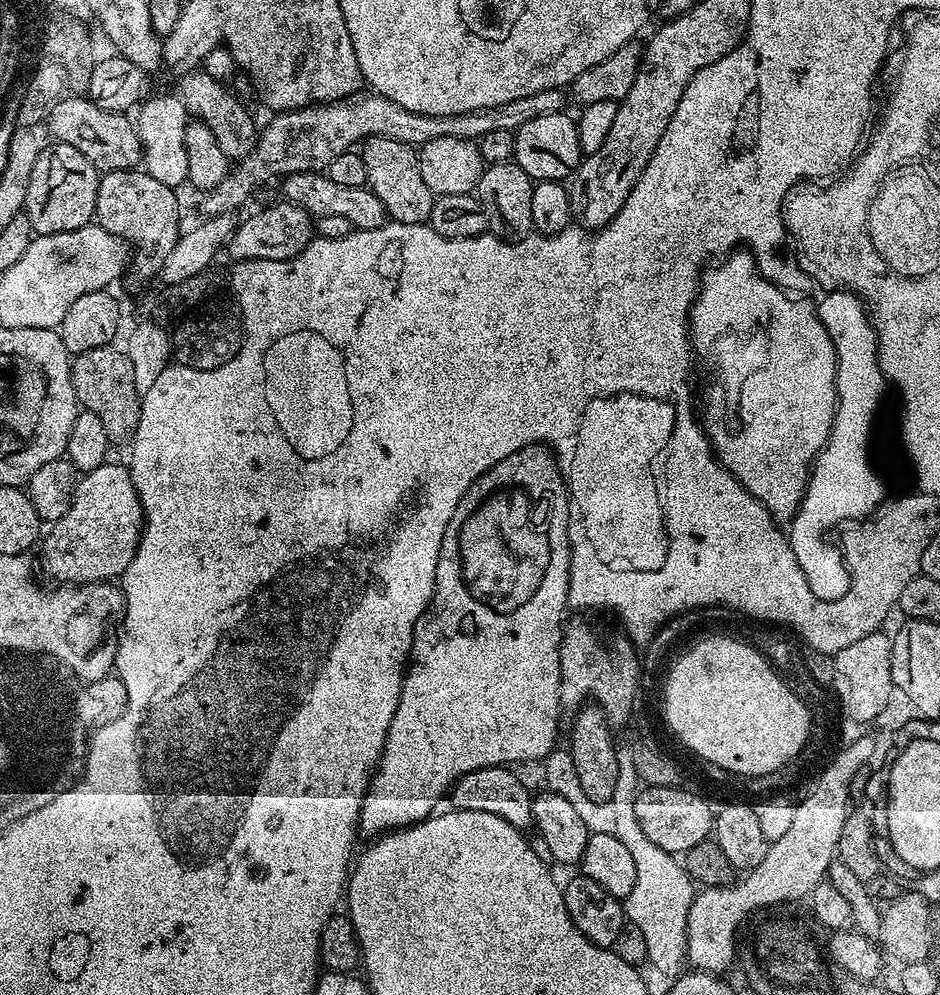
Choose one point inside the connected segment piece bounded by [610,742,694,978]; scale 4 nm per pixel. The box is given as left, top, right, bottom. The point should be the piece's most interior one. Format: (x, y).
(659, 905)

